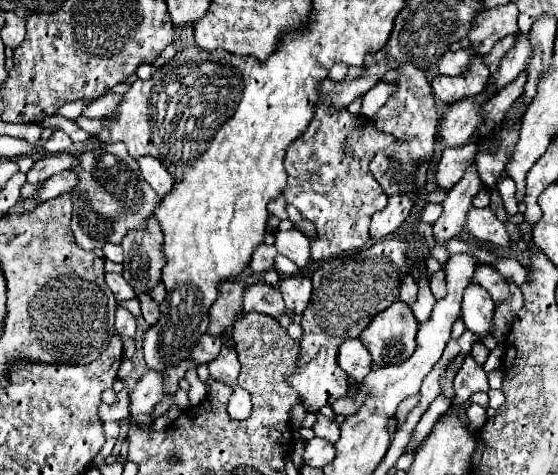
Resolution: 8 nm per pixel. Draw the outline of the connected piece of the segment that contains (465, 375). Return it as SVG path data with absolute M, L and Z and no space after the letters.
M471 355L465 357L461 369L457 371L455 381L453 381L453 389L455 389L455 399L453 399L455 407L461 407L477 391L489 391L487 373Z

